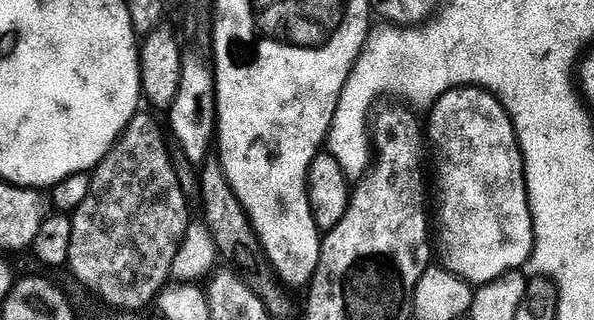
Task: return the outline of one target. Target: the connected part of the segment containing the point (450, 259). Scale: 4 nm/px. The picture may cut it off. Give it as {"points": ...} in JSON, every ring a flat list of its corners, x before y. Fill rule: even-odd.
{"points":[[466,86,460,89,453,89,450,92,446,92,443,97,441,97,438,101,435,101,433,105,430,106,428,110,428,116,430,116,430,126,427,124,424,129,425,136,428,138,428,149,434,152,434,185,432,181,432,189,438,192,438,217,436,213,436,253,442,256,442,261,440,261,441,268,446,269,449,273,454,273,460,279,464,279,465,281,469,281,471,286,477,287,480,285,486,285,490,281,494,281,500,275,504,275,505,273,513,273,515,271,521,270,523,266,529,262,530,252,534,249,534,224,532,223,532,215,530,214,530,200,528,199,528,195,526,194,526,167,522,163,522,148,518,146,518,136,516,135,516,131,512,127,512,119,509,115,504,111,504,107,499,101,495,99,491,93,487,92,485,89,478,89,474,86]]}

